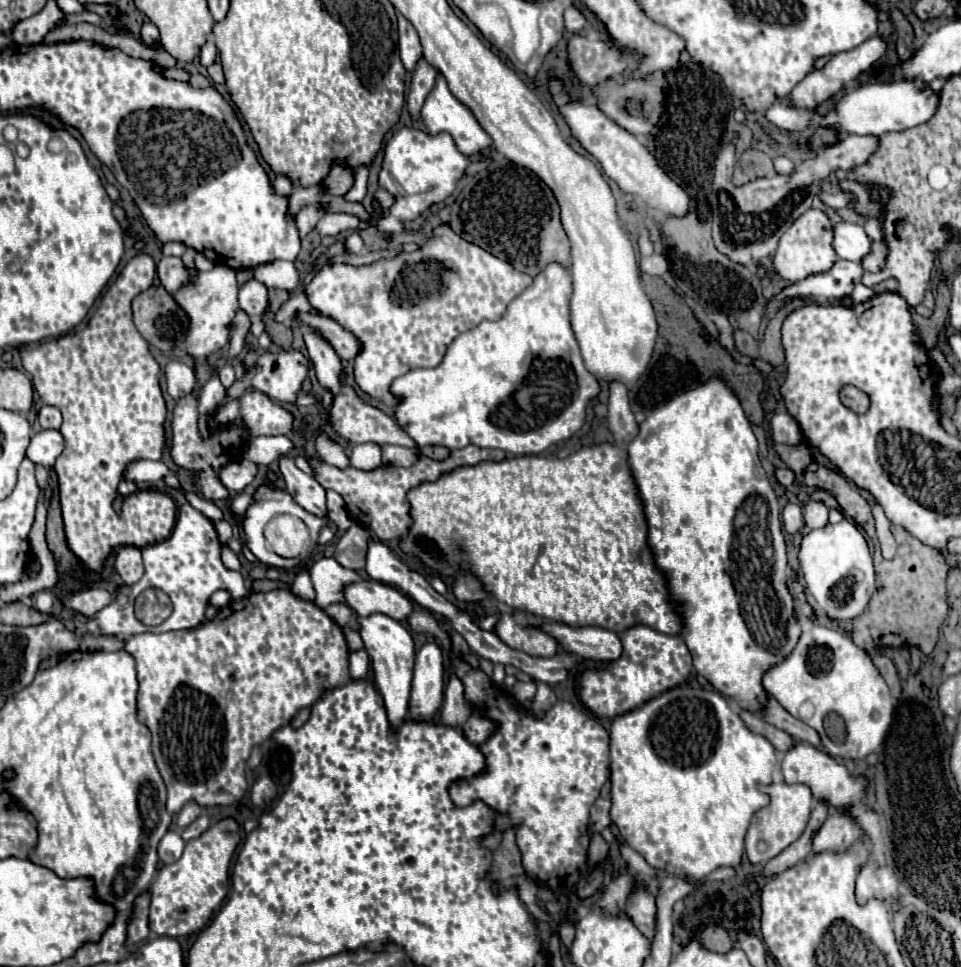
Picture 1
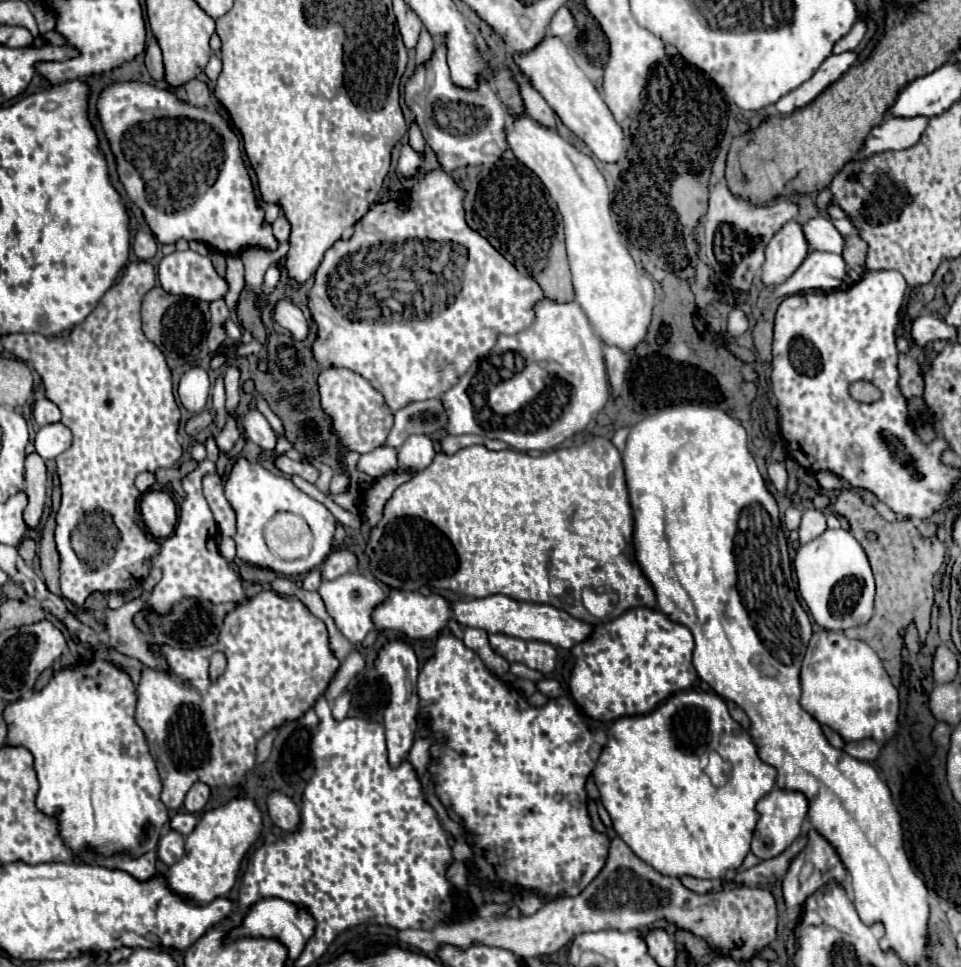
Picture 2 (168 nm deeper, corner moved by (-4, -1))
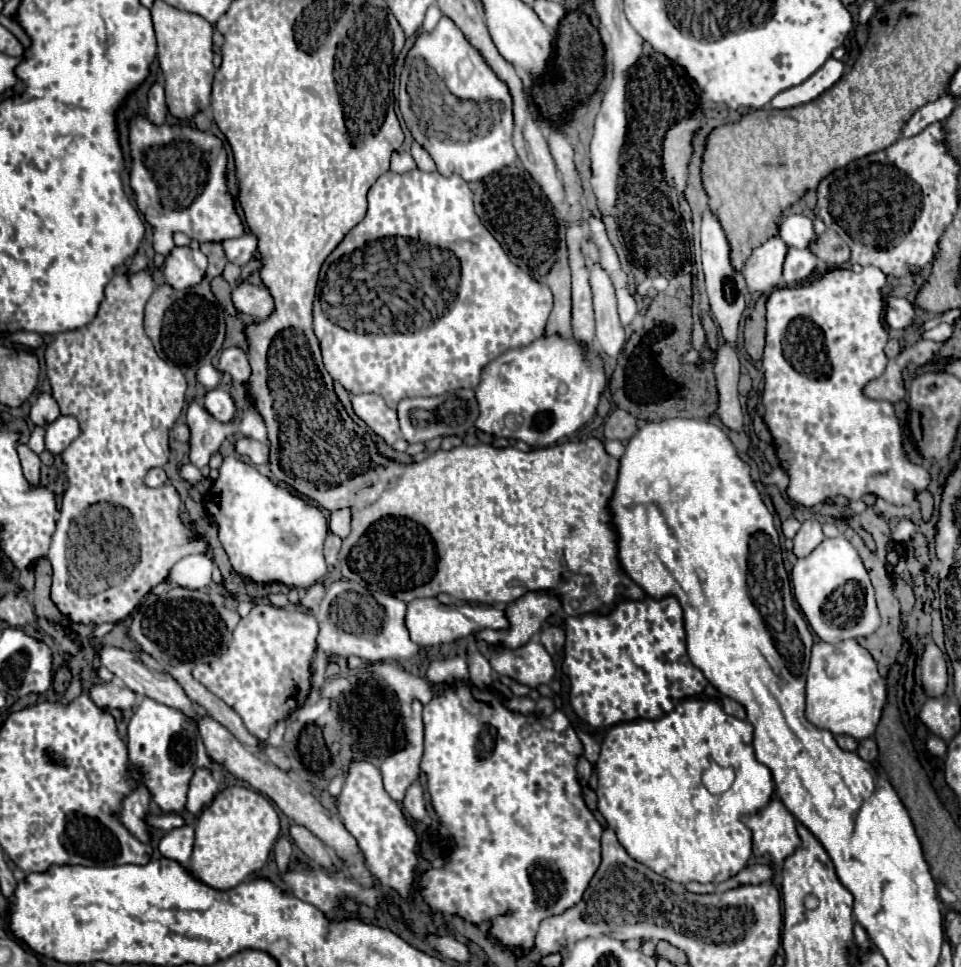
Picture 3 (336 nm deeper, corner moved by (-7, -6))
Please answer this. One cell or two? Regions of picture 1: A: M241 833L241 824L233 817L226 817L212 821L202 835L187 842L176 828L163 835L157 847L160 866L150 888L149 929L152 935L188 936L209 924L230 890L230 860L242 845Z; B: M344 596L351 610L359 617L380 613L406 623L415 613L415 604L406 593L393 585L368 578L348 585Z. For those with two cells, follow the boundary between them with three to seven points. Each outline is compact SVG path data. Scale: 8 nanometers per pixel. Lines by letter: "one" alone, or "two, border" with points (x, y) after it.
A: two, border (185, 842), (181, 854), (174, 862), (160, 864)
B: one

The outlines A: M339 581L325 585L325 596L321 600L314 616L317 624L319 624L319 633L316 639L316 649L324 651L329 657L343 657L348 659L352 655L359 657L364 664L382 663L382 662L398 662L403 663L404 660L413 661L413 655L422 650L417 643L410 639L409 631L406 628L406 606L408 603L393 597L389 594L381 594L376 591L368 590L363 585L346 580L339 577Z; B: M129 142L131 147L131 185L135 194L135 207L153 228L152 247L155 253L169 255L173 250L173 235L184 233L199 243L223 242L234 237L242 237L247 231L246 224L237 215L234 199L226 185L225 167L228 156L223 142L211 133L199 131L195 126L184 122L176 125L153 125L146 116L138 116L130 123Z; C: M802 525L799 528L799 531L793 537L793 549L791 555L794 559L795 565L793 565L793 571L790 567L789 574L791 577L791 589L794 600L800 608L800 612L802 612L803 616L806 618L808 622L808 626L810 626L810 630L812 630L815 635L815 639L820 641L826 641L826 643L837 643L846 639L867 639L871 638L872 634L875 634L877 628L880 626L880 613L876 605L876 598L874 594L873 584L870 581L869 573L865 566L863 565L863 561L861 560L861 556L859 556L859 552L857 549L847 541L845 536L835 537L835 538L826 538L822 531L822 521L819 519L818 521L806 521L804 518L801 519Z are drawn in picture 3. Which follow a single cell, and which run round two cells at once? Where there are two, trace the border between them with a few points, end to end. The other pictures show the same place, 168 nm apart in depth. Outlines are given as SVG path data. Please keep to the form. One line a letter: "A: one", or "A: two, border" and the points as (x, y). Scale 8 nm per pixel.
A: one
B: one
C: two, border (826, 538), (805, 556), (794, 559)

